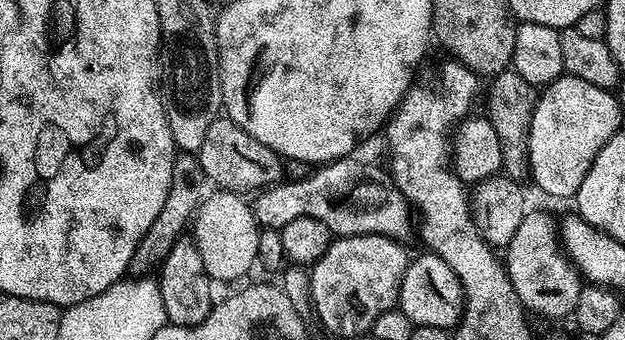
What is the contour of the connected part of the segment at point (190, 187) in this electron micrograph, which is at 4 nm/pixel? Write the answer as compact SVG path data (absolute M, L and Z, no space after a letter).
M180 154L176 157L176 165L172 167L172 181L170 190L166 194L166 202L162 202L162 211L158 218L154 218L150 230L142 234L142 242L138 242L138 250L134 250L134 258L130 258L127 275L132 278L148 278L164 263L166 254L185 235L184 227L189 227L200 205L204 203L206 189L204 184L209 183L208 175L202 170L199 159L192 154Z

